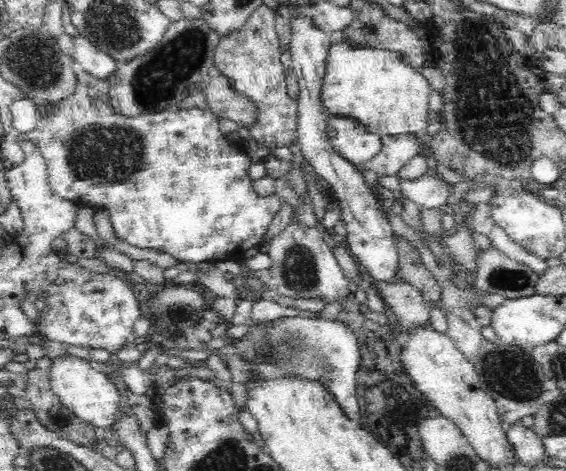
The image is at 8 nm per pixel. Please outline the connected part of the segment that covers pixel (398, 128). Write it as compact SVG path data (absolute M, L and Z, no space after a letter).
M347 40L330 44L321 84L319 102L328 117L356 120L367 132L381 137L425 133L430 85L397 52L363 48Z

